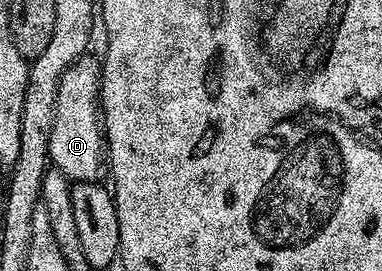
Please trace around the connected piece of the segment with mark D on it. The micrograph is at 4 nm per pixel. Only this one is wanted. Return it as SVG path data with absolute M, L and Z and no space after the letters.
M87 54L82 56L72 65L68 70L64 70L64 74L60 78L58 83L58 89L56 90L56 114L54 115L54 121L52 122L52 134L50 135L50 164L53 167L59 168L66 177L72 181L97 181L98 175L103 175L104 172L104 124L100 119L100 81L102 79L102 66L97 59L93 60L93 55Z

